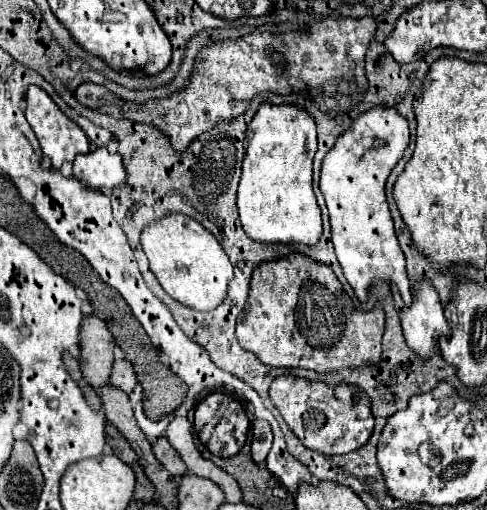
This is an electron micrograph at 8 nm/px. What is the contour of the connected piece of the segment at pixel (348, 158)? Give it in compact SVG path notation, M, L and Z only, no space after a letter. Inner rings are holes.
M374 107L372 111L364 111L358 115L358 119L354 119L352 127L344 131L344 135L336 141L332 151L328 151L322 161L320 189L330 211L332 243L342 271L360 301L368 299L370 283L374 279L382 279L398 287L406 305L412 303L404 253L396 239L394 223L384 195L386 179L398 159L404 155L408 141L408 121L398 111L392 111L392 107ZM374 137L382 137L386 141L386 147L374 149Z

